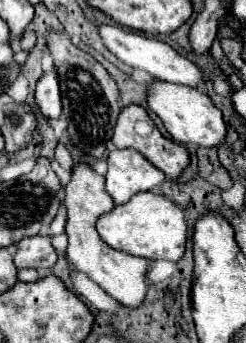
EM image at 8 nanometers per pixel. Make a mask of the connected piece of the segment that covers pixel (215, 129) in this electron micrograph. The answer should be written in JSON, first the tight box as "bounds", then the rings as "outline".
{"bounds":[148,79,226,149],"outline":[[[154,79],[150,83],[148,105],[162,119],[172,141],[176,141],[180,145],[218,149],[226,139],[226,125],[222,121],[222,113],[214,107],[210,97],[202,91],[194,91],[190,87],[178,87],[178,85],[170,85],[170,83],[158,83]]]}

